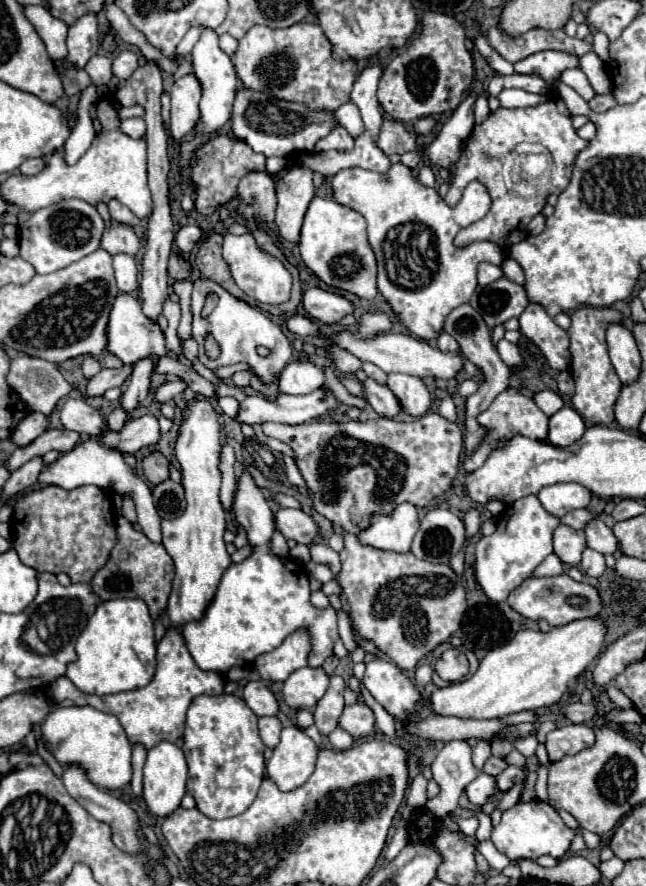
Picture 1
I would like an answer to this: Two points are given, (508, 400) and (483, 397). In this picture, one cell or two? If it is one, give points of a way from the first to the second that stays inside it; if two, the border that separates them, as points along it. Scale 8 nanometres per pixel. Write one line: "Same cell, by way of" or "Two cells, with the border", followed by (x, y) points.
Two cells, with the border (484, 443), (486, 431), (483, 425), (477, 421), (477, 417), (489, 408), (489, 405), (493, 403), (497, 395), (500, 395), (509, 387)

